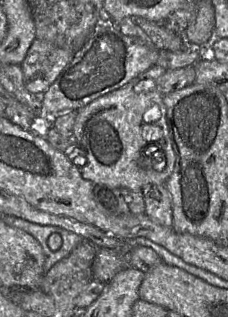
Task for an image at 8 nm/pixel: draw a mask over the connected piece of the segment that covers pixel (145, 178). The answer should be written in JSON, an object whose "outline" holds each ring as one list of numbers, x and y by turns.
{"outline":[[155,64,128,84,98,97,78,110,73,132,75,146,79,146,86,154,86,164,80,169,85,180,91,181,94,185,138,191,147,184,166,183,175,168,176,154,172,146,163,95,157,87,157,81,165,71,163,67]]}

